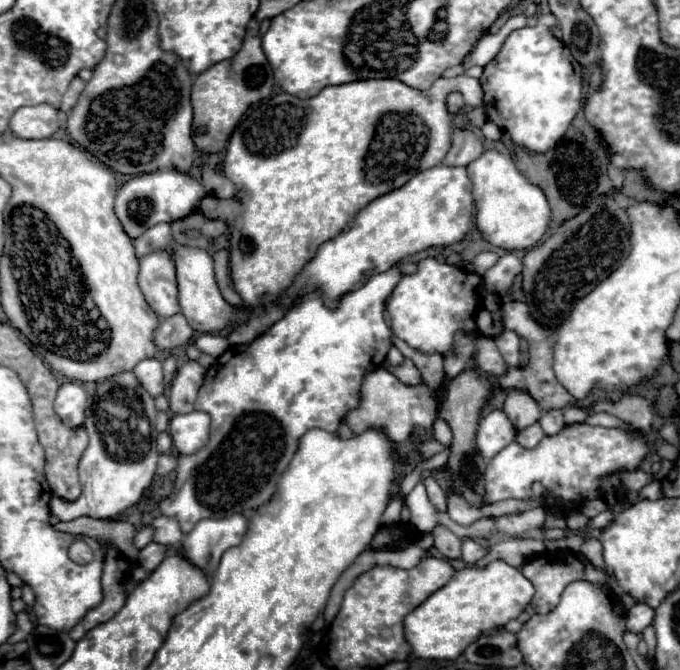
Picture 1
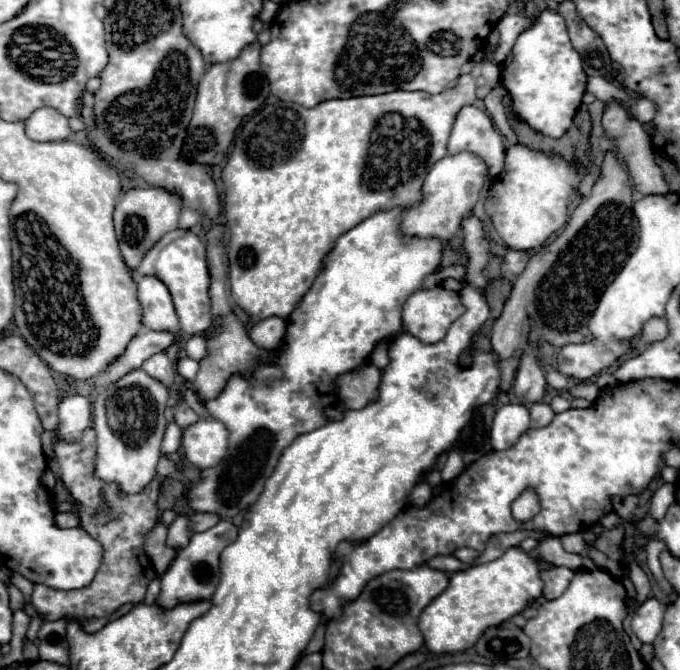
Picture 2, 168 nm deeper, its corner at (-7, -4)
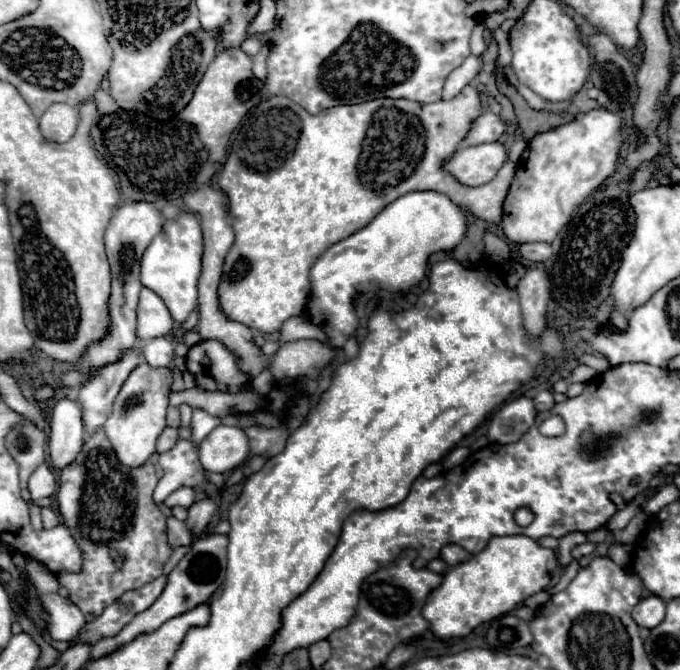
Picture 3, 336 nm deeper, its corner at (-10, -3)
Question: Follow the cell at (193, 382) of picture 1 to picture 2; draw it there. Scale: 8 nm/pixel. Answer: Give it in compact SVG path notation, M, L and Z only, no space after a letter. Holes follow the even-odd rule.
M184 400L174 406L174 422L176 422L180 428L186 428L186 426L194 424L196 420L198 420L198 414L194 414Z

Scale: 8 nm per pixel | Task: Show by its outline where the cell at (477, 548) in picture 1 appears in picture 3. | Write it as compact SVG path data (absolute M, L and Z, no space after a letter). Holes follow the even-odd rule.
M445 545L441 549L441 559L449 565L455 567L455 563L463 563L463 559L471 559L471 553L467 553L463 547L459 545Z

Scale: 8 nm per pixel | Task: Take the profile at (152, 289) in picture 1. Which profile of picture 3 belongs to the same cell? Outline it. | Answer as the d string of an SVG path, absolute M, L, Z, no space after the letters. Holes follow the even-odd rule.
M143 287L137 309L137 337L139 339L165 337L171 333L171 329L173 329L173 317L167 311L163 299L159 299L155 291Z

